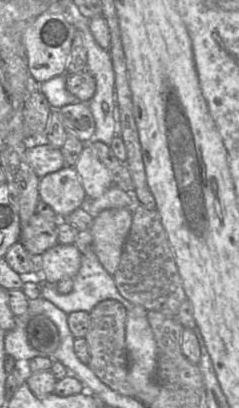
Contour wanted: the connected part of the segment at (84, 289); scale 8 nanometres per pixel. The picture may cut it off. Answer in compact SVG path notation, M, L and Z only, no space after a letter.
M94 251L82 255L80 269L73 281L73 289L68 294L61 294L55 285L43 282L40 286L41 297L67 315L76 311L90 313L96 304L107 299L119 301L127 311L134 307L120 295L113 276L104 269Z

